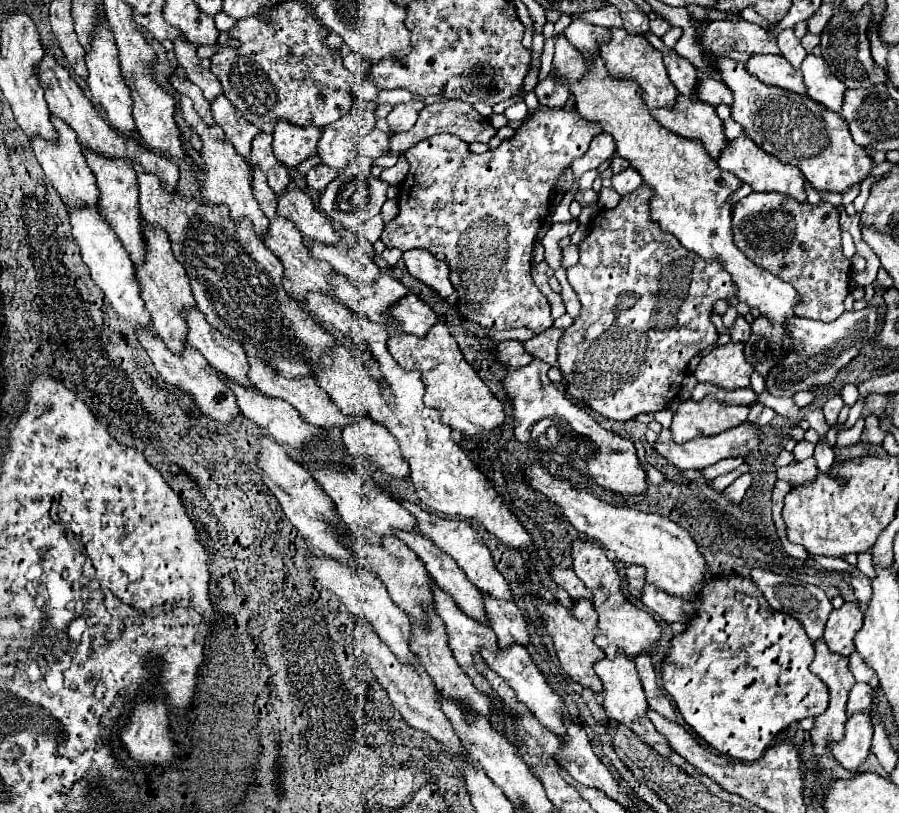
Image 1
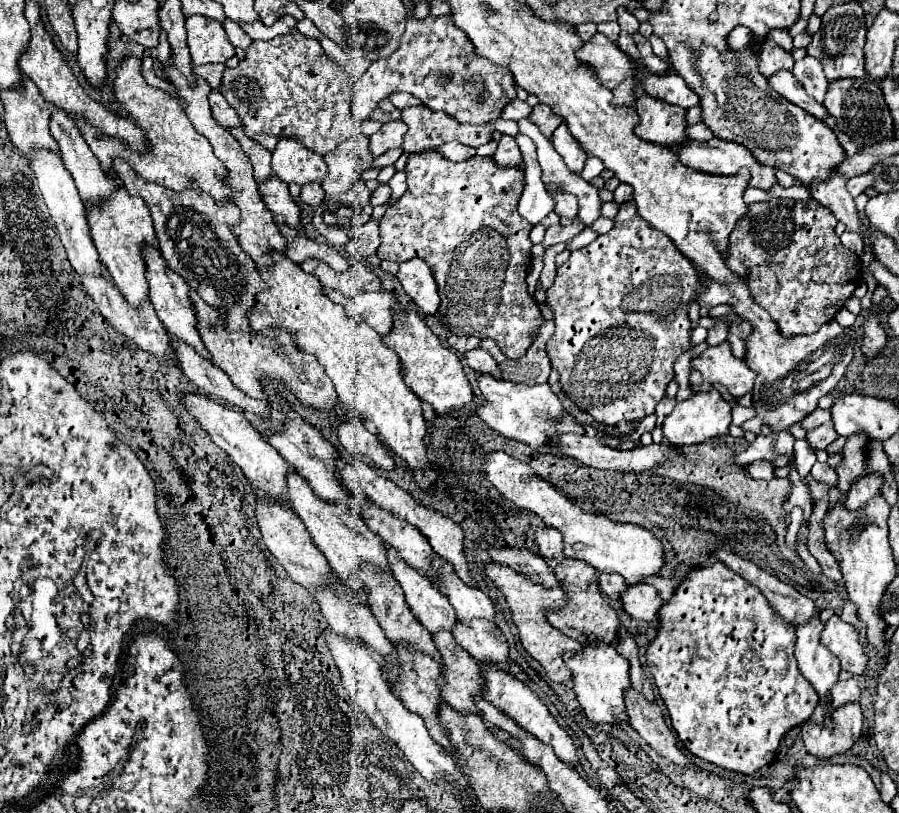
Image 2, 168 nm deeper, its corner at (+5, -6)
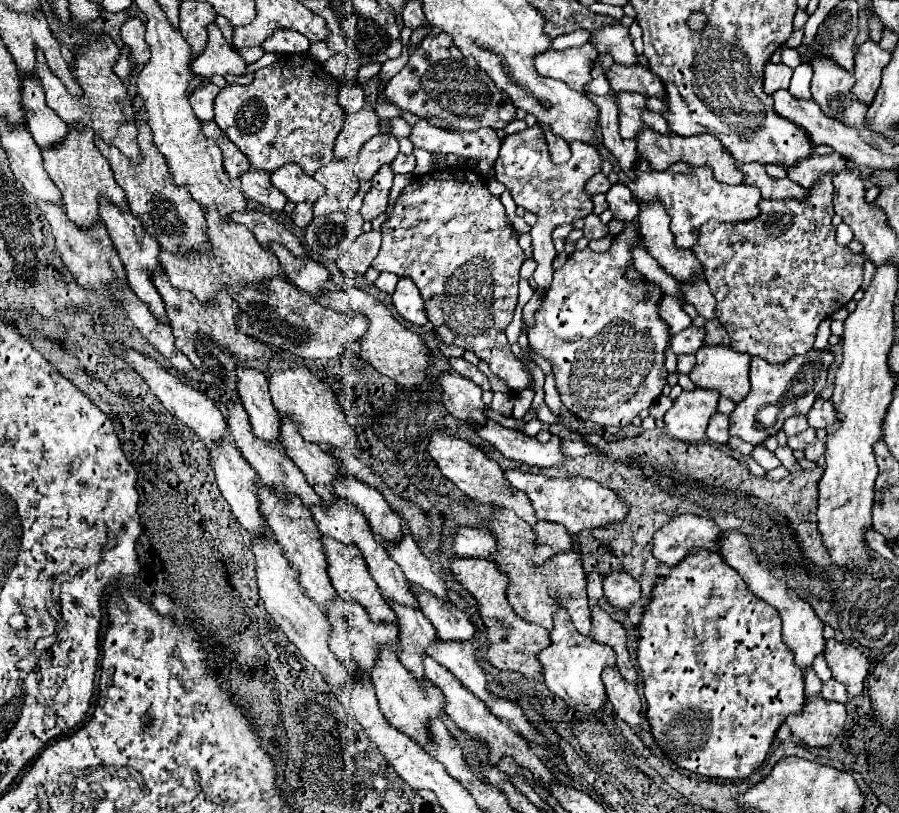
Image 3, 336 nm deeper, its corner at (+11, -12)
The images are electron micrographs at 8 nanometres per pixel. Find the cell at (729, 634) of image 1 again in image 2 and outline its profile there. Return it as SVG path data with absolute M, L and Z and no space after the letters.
M713 562L709 566L691 570L687 574L687 578L683 580L683 584L677 588L677 592L673 594L673 598L669 602L665 602L659 618L661 618L661 624L659 624L657 638L647 648L647 672L655 680L655 686L659 688L659 696L663 698L663 702L669 710L671 724L673 724L677 736L681 738L681 742L685 744L685 748L691 754L695 754L707 762L713 762L721 768L727 768L727 770L735 770L741 774L753 774L755 770L763 768L773 758L773 752L777 750L781 738L791 728L801 726L803 722L807 722L813 716L813 712L819 704L819 698L817 698L817 692L813 690L813 686L809 686L809 682L805 682L805 678L801 678L801 672L797 668L797 658L793 656L795 642L797 642L795 628L789 626L779 614L775 614L769 608L767 598L757 590L757 586L747 584L739 574L733 574L733 570L729 570L723 562Z

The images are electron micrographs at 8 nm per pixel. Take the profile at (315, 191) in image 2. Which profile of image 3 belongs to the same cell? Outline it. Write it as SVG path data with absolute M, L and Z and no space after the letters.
M297 204L291 218L299 228L307 228L313 220L313 204Z

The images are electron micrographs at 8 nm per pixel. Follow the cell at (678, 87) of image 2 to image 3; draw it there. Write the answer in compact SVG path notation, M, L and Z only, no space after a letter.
M613 64L611 68L605 70L605 76L611 84L613 92L619 90L629 90L629 92L639 92L643 96L655 96L659 100L665 98L665 88L661 84L661 80L649 72L649 68L633 64L633 66L625 66L625 64Z

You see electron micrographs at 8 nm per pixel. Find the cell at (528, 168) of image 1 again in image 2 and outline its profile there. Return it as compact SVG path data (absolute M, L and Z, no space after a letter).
M429 148L409 156L405 174L407 192L389 206L385 216L379 220L381 246L377 248L377 256L397 264L415 256L423 258L439 286L441 322L457 336L493 338L505 350L507 358L521 358L545 322L533 296L529 296L525 282L533 246L529 240L533 224L517 210L525 188L525 170L521 166L499 166L495 158L489 156L451 162L439 150Z

